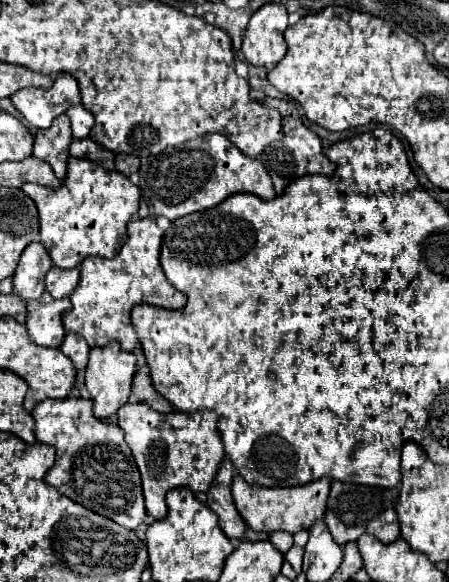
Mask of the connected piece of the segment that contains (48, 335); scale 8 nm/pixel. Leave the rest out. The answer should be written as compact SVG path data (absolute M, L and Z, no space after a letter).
M44 292L38 300L26 302L26 328L30 338L48 348L60 348L66 330L62 326L62 312L70 310L72 302L68 298L56 300Z

